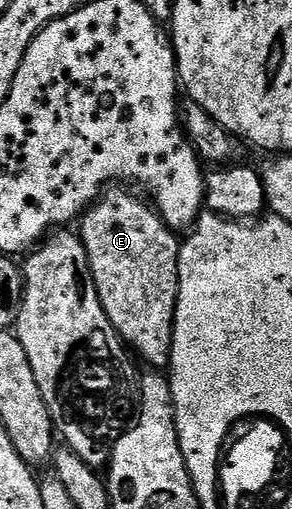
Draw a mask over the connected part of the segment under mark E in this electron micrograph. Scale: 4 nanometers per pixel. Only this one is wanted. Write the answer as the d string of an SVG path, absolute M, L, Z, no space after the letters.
M127 189L115 190L119 191L108 190L82 216L83 247L87 250L97 297L101 297L112 329L136 356L139 354L151 366L148 368L163 369L171 362L181 243L146 198L130 195Z

